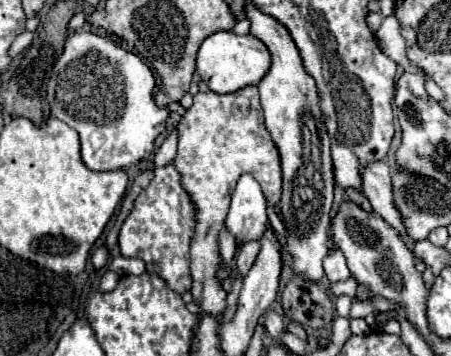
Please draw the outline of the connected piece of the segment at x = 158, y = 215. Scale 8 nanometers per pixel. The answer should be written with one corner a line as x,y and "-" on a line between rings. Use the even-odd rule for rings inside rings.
174,165
156,167
152,183
136,197
134,209
124,221
118,237
120,253
146,263
146,273
158,275
176,293
190,291
190,239
194,235
194,211
188,193
180,185
180,173

